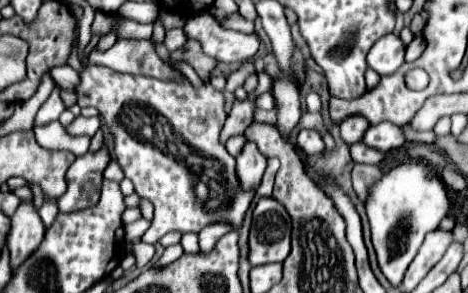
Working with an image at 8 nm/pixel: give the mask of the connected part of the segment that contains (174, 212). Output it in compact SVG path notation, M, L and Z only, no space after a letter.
M195 40L187 42L183 52L173 52L173 60L189 62L199 78L203 80L203 88L195 90L187 80L183 82L161 82L147 76L131 76L117 72L107 66L87 66L81 72L81 84L77 86L77 104L81 108L95 106L101 112L101 120L111 130L113 138L113 152L117 162L125 174L135 184L135 192L147 198L153 208L155 216L151 227L142 236L141 241L156 244L171 230L179 232L201 232L211 222L229 222L235 228L241 226L241 220L253 200L251 192L241 192L237 176L235 176L235 158L229 156L223 144L219 144L219 132L227 118L223 110L223 94L213 90L207 82L209 74L219 64L215 58L209 58L201 52L201 46Z

